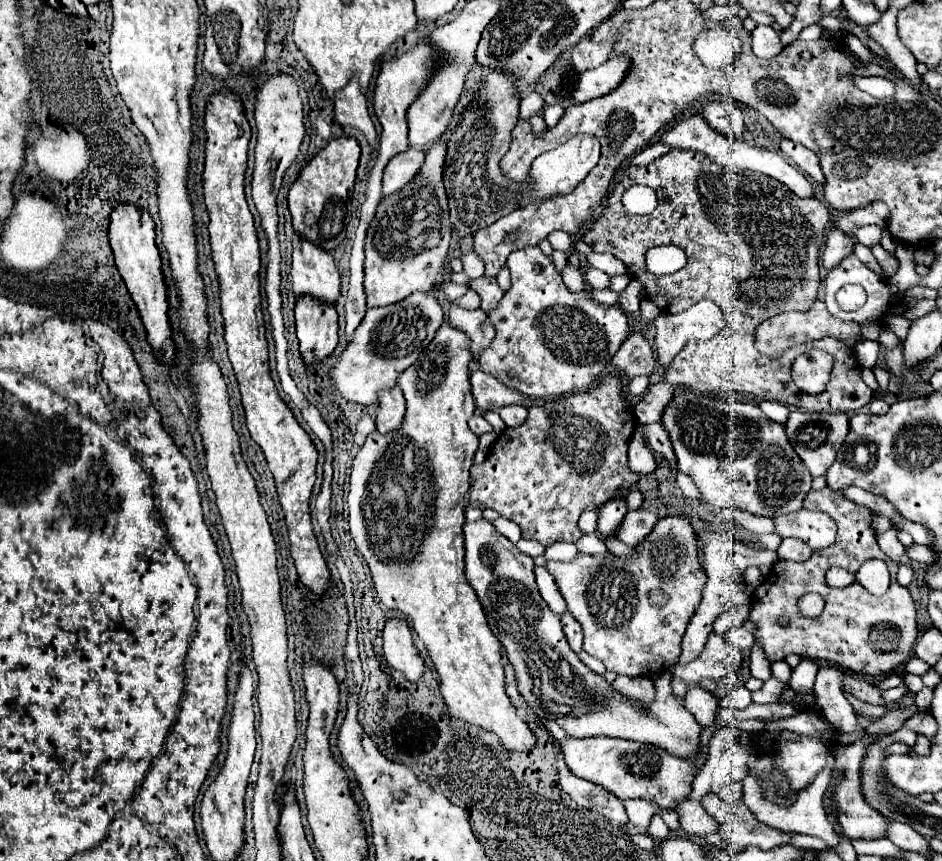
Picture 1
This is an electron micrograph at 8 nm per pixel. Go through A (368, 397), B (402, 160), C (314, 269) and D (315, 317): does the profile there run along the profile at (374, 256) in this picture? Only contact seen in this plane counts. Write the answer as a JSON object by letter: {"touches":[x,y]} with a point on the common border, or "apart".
{"A":{"touches":[401,299]},"B":{"touches":[412,178]},"C":"apart","D":"apart"}

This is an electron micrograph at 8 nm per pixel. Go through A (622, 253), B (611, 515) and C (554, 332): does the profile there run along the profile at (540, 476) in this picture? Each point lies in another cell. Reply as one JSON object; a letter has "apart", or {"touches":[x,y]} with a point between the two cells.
{"A":{"touches":[633,412]},"B":{"touches":[609,499]},"C":{"touches":[568,392]}}

